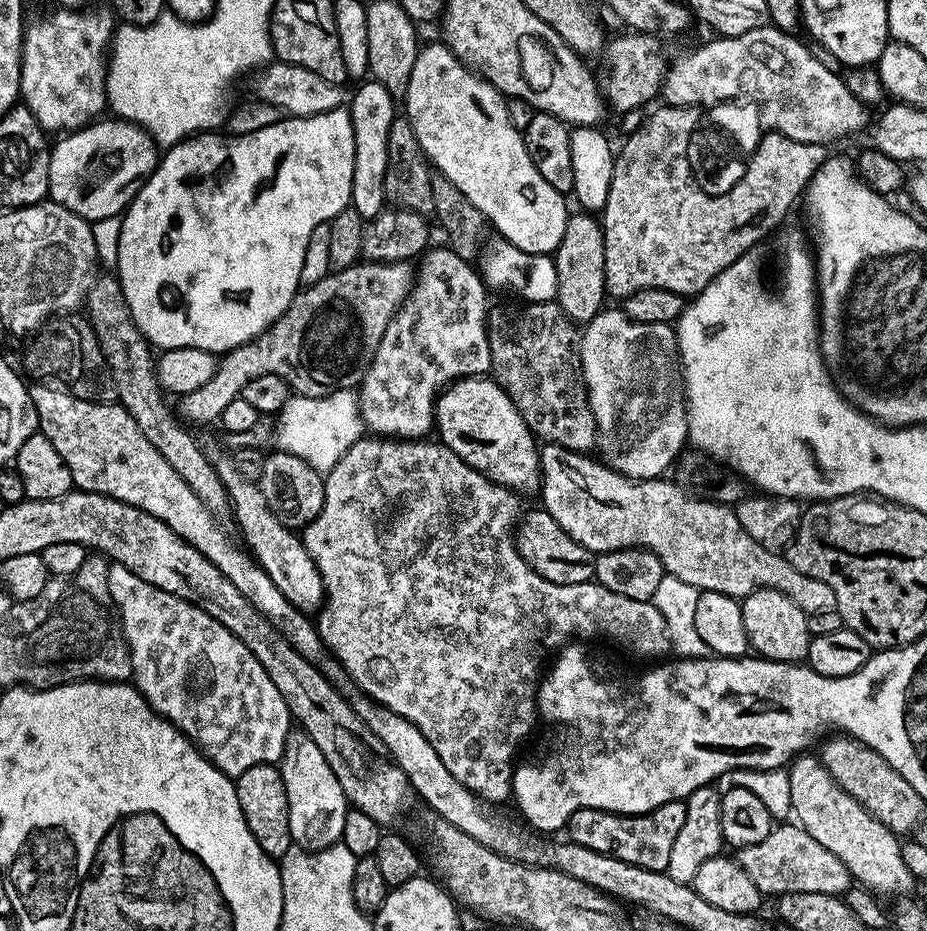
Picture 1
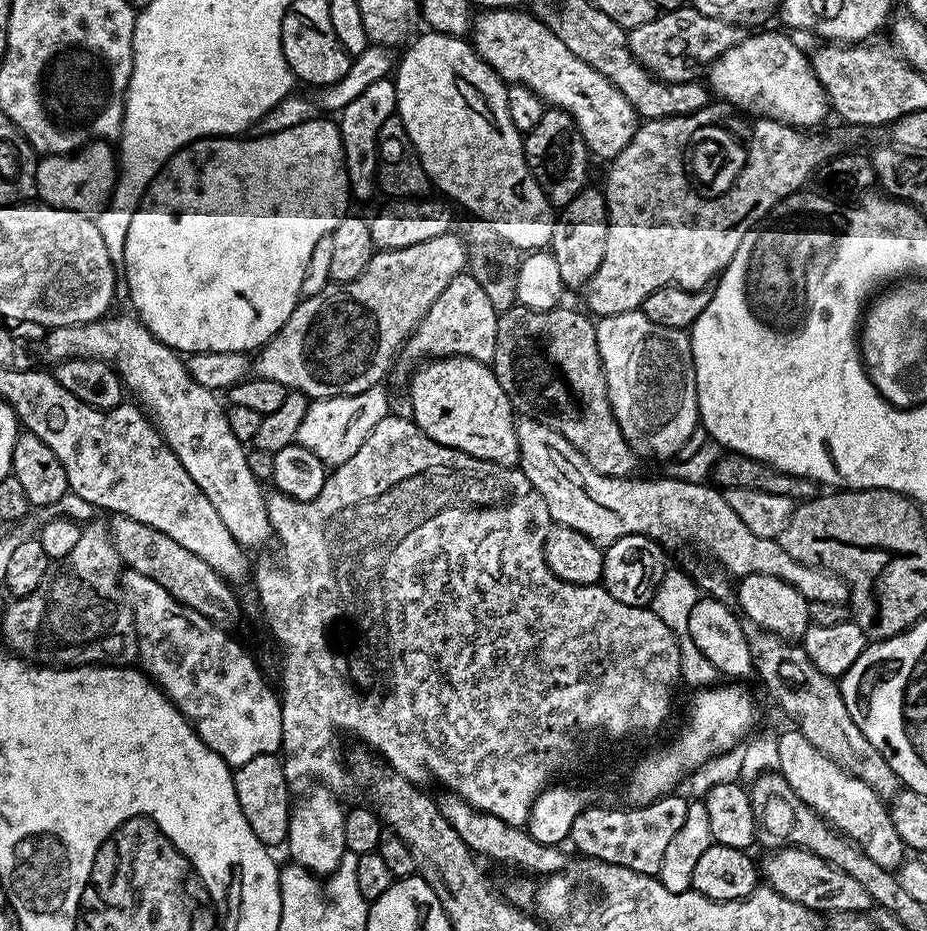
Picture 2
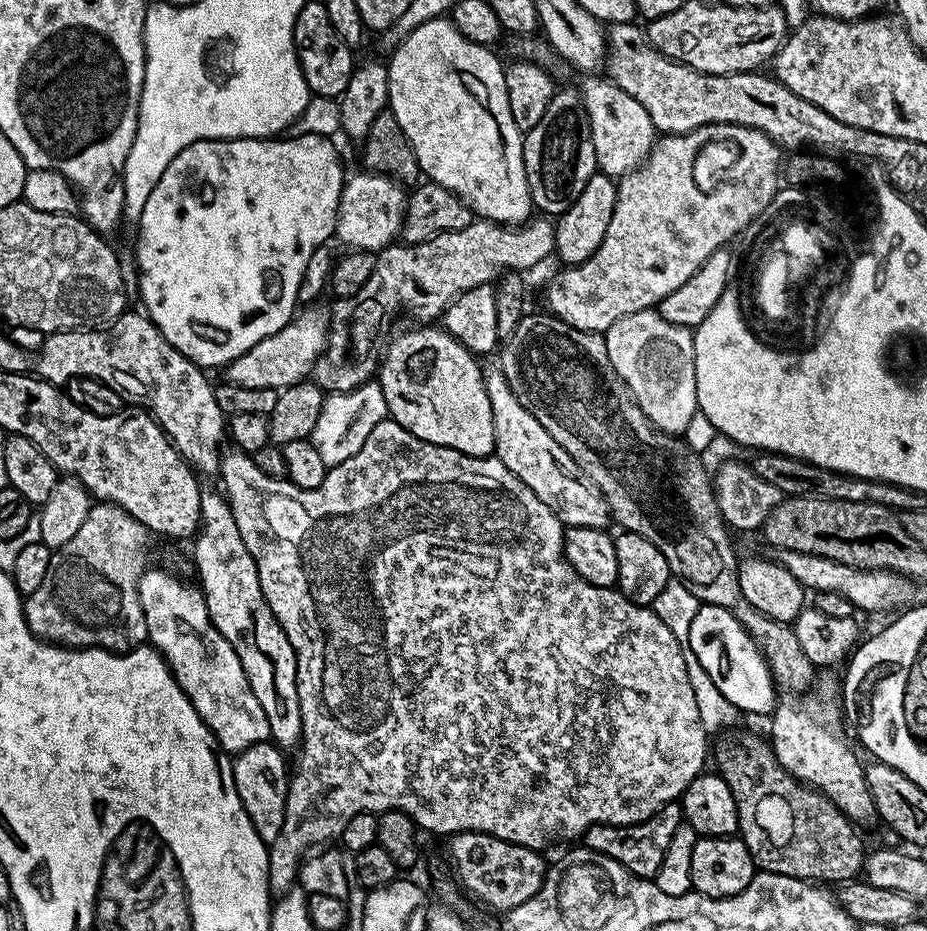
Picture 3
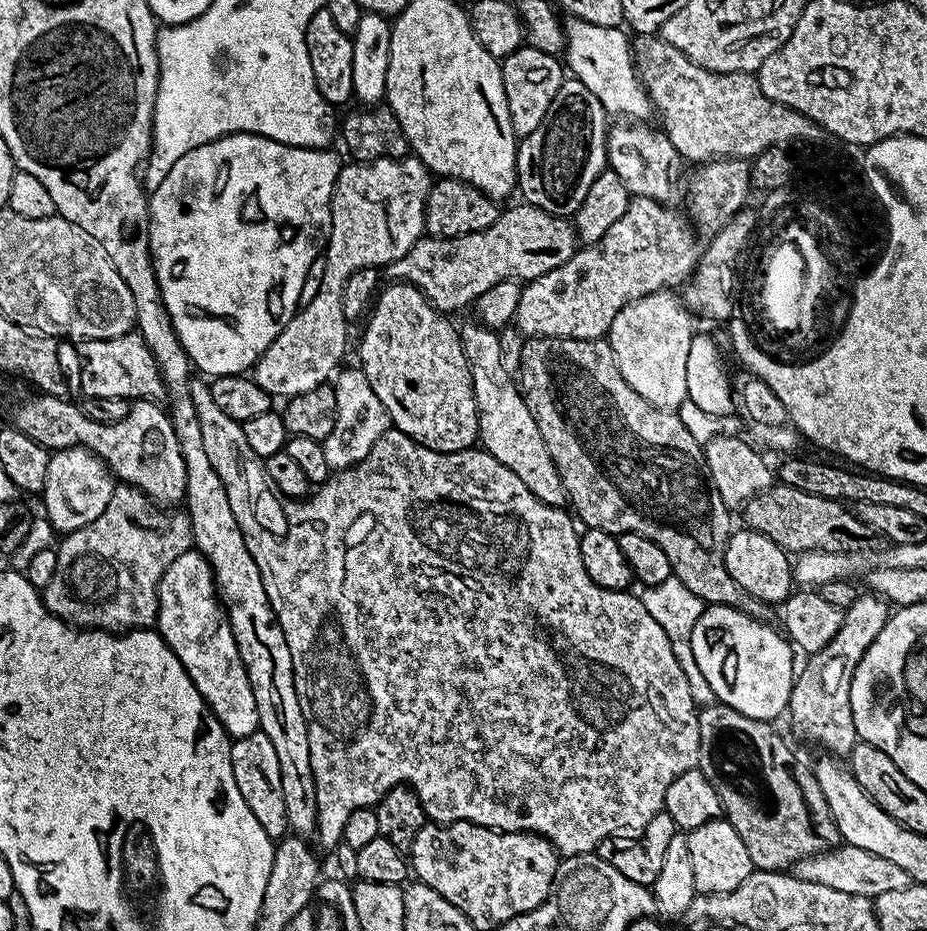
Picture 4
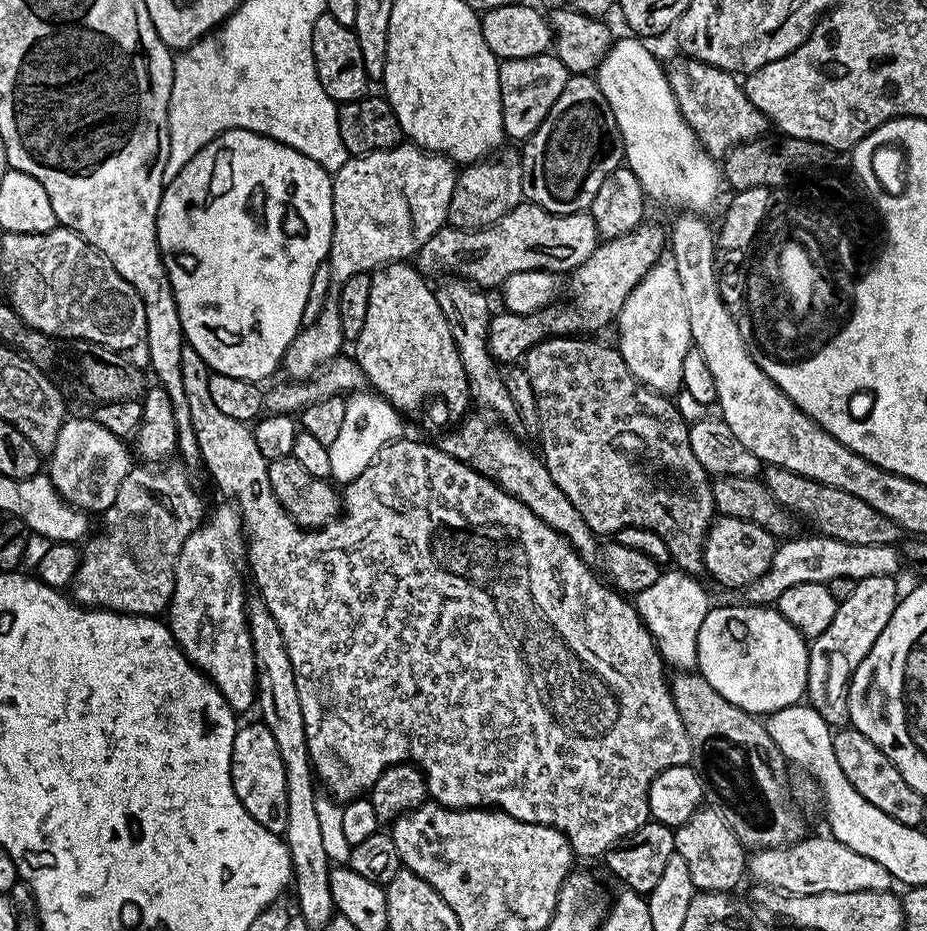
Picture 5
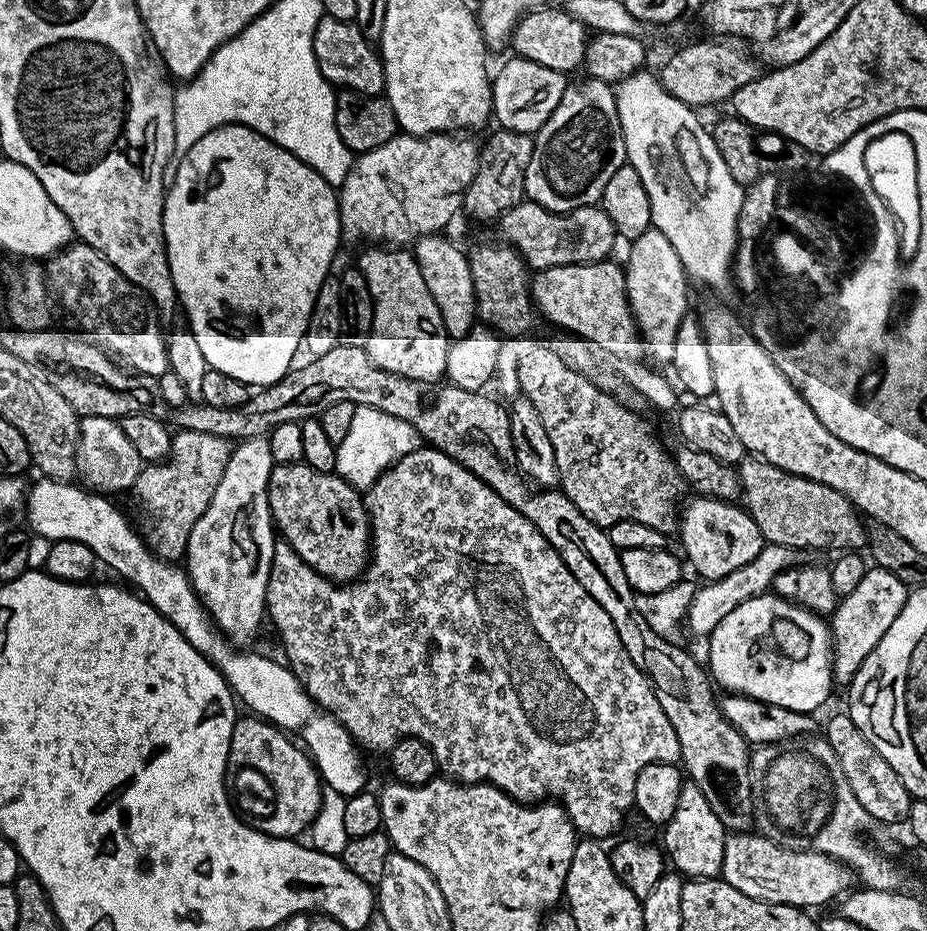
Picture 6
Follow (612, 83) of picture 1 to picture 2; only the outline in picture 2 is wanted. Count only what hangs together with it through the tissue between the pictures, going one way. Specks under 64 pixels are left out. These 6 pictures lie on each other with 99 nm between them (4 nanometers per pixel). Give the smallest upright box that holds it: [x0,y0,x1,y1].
[627,6,742,84]

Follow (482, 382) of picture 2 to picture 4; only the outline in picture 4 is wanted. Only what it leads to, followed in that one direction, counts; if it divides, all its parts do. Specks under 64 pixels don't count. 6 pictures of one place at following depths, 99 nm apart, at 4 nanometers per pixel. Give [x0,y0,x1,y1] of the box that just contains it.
[359,284,480,452]

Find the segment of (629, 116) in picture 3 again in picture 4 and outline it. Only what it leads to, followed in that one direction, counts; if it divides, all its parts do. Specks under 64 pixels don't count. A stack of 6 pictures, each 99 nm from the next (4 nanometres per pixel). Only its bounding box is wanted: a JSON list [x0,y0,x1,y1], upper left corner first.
[607,122,684,209]

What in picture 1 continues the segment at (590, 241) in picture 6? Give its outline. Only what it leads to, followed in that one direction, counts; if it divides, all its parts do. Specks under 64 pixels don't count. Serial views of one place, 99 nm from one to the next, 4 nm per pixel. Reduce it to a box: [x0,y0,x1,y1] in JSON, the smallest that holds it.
[179,260,413,425]

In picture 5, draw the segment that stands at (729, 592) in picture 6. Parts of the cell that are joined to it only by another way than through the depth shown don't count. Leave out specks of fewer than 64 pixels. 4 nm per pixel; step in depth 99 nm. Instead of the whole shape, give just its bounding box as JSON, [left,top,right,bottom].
[742,534,902,606]

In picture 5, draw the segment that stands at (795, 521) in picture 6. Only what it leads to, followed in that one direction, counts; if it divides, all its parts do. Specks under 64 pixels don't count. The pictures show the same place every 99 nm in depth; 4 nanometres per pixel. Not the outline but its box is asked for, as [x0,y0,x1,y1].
[762,466,902,546]

